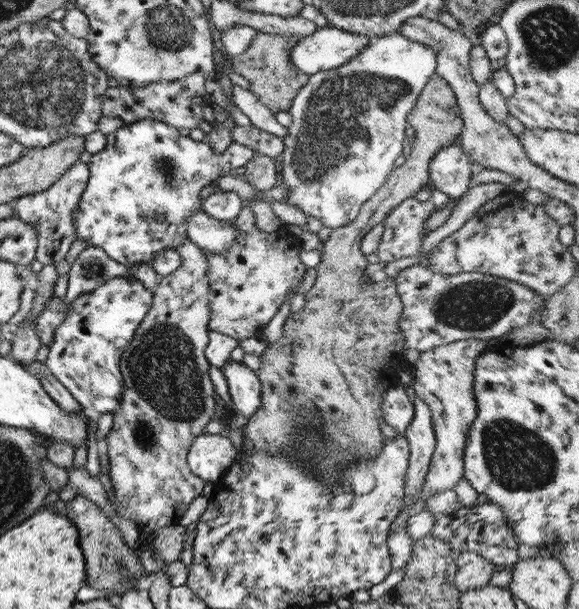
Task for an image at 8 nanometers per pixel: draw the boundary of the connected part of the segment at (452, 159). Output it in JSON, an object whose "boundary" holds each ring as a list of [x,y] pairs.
{"boundary":[[[459,140],[451,141],[437,151],[428,164],[428,175],[433,189],[455,200],[471,188],[471,174],[475,170],[468,154],[460,149]]]}

